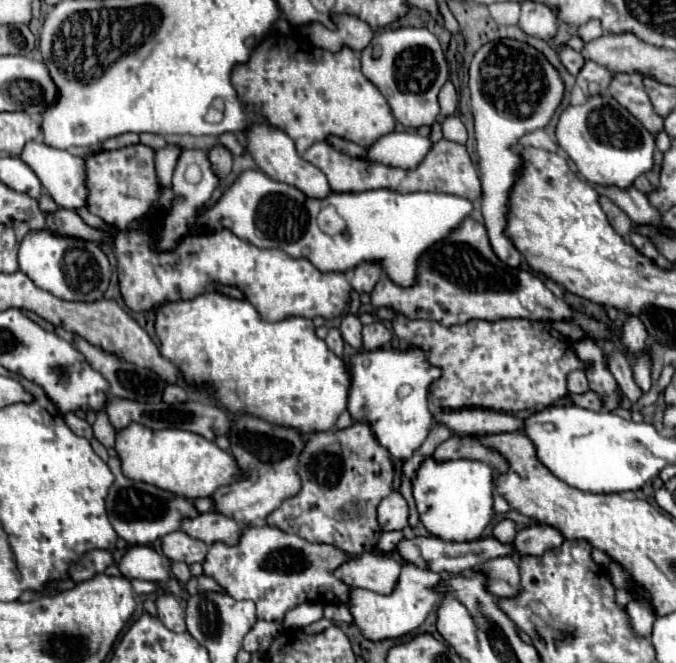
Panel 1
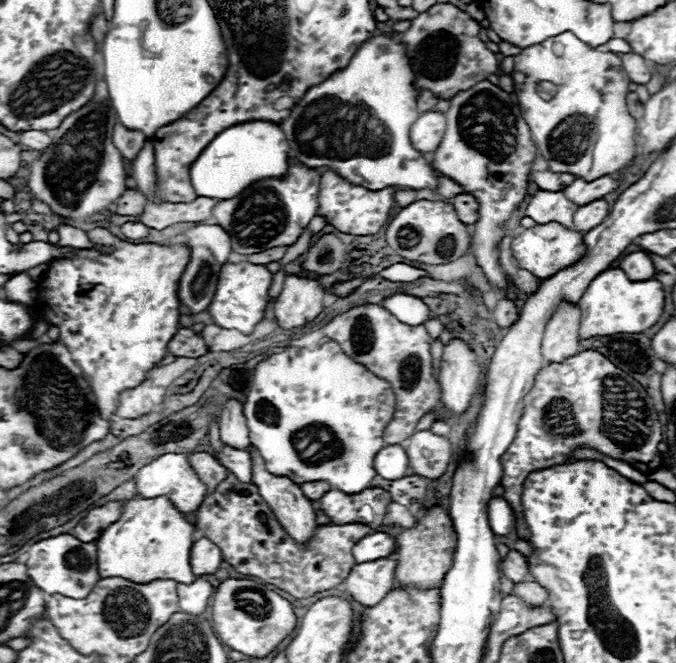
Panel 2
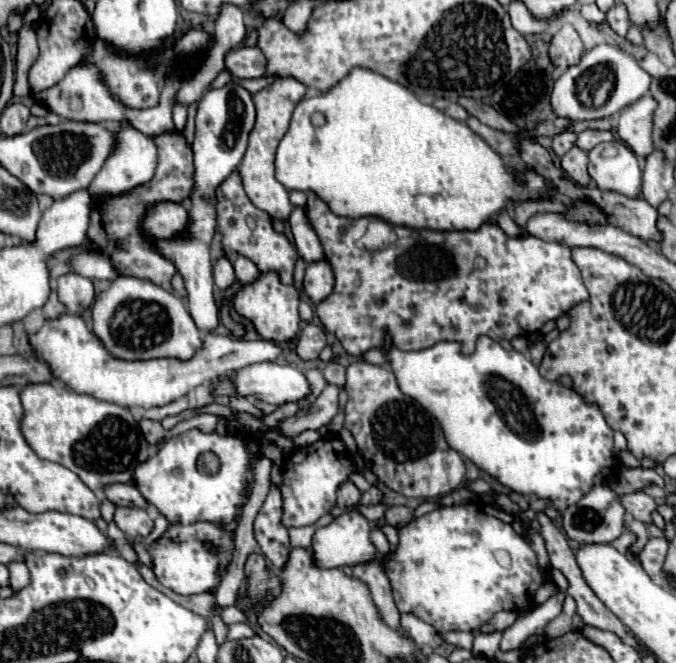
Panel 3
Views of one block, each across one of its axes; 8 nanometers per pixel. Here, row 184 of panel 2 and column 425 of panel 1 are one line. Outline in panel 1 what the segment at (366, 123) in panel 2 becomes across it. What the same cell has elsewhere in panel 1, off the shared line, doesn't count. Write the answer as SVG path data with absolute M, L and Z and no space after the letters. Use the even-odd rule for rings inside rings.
M402 348L356 354L352 356L350 374L352 386L348 396L348 412L352 418L370 422L380 444L388 448L396 460L408 460L428 436L432 424L428 388L440 378L440 368L430 366L420 348ZM400 388L408 388L404 398L398 398Z

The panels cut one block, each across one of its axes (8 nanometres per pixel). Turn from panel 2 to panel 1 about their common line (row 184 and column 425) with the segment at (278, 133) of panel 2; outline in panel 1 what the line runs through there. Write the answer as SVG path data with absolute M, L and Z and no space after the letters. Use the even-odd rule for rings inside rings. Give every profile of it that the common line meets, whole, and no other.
M246 170L240 174L240 178L222 194L222 198L216 202L212 210L208 210L200 224L204 224L208 230L220 230L228 228L238 238L252 242L260 248L278 248L290 254L292 258L308 258L320 272L346 272L354 268L360 262L376 260L384 266L384 272L400 286L410 286L416 280L416 262L420 254L430 248L434 242L446 238L470 212L472 202L460 196L452 194L436 194L436 192L414 192L414 194L398 194L392 190L370 190L370 192L344 192L336 194L332 192L326 198L326 204L336 206L340 216L346 220L346 234L328 236L324 234L318 224L316 216L320 208L324 206L324 200L320 198L306 198L306 194L290 184L276 182L268 178L260 170Z

